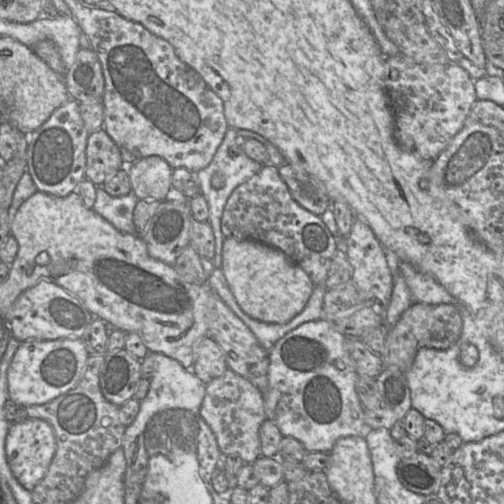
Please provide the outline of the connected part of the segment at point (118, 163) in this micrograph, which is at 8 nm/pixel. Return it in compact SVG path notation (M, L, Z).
M104 129L90 133L86 146L85 177L100 187L119 169L125 167L121 152Z

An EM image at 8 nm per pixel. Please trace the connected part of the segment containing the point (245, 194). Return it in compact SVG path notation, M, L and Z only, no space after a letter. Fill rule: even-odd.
M264 164L257 174L233 190L224 208L221 229L225 238L251 239L282 251L306 272L314 285L325 283L332 258L338 249L338 240L321 217L301 207L293 199L287 185L280 177L278 167L270 164Z

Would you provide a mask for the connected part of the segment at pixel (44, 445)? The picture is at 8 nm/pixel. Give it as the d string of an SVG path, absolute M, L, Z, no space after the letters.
M27 418L21 423L11 423L5 440L5 454L8 465L17 481L28 491L44 478L56 450L56 437L52 426L40 418Z

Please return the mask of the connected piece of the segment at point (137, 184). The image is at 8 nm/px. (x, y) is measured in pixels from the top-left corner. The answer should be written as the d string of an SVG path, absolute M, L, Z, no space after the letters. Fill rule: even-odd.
M148 156L126 165L132 191L138 199L166 200L172 189L173 168L160 156Z

